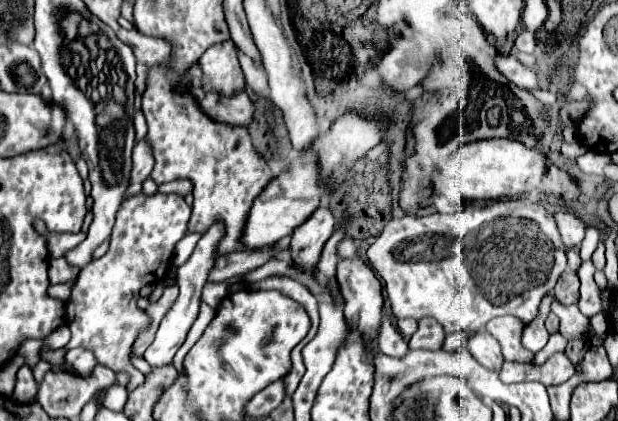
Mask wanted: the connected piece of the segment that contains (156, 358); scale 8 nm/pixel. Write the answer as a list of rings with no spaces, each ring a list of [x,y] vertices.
[[[220,223],[212,225],[212,227],[208,229],[208,233],[198,241],[192,257],[190,257],[184,265],[178,267],[176,283],[178,283],[178,287],[180,287],[180,295],[178,295],[176,303],[172,305],[172,309],[170,309],[170,311],[166,313],[166,317],[162,319],[154,343],[152,343],[152,345],[146,349],[146,353],[144,353],[144,359],[146,359],[152,367],[160,367],[160,365],[172,363],[174,353],[176,353],[178,347],[184,343],[186,333],[188,333],[188,329],[192,327],[192,323],[194,323],[194,319],[196,319],[196,315],[198,315],[200,293],[202,293],[202,287],[204,287],[206,279],[208,279],[208,271],[212,269],[212,265],[214,265],[214,261],[216,261],[216,259],[214,259],[214,255],[216,255],[216,243],[222,239],[222,233],[224,233],[224,229],[222,229]]]

